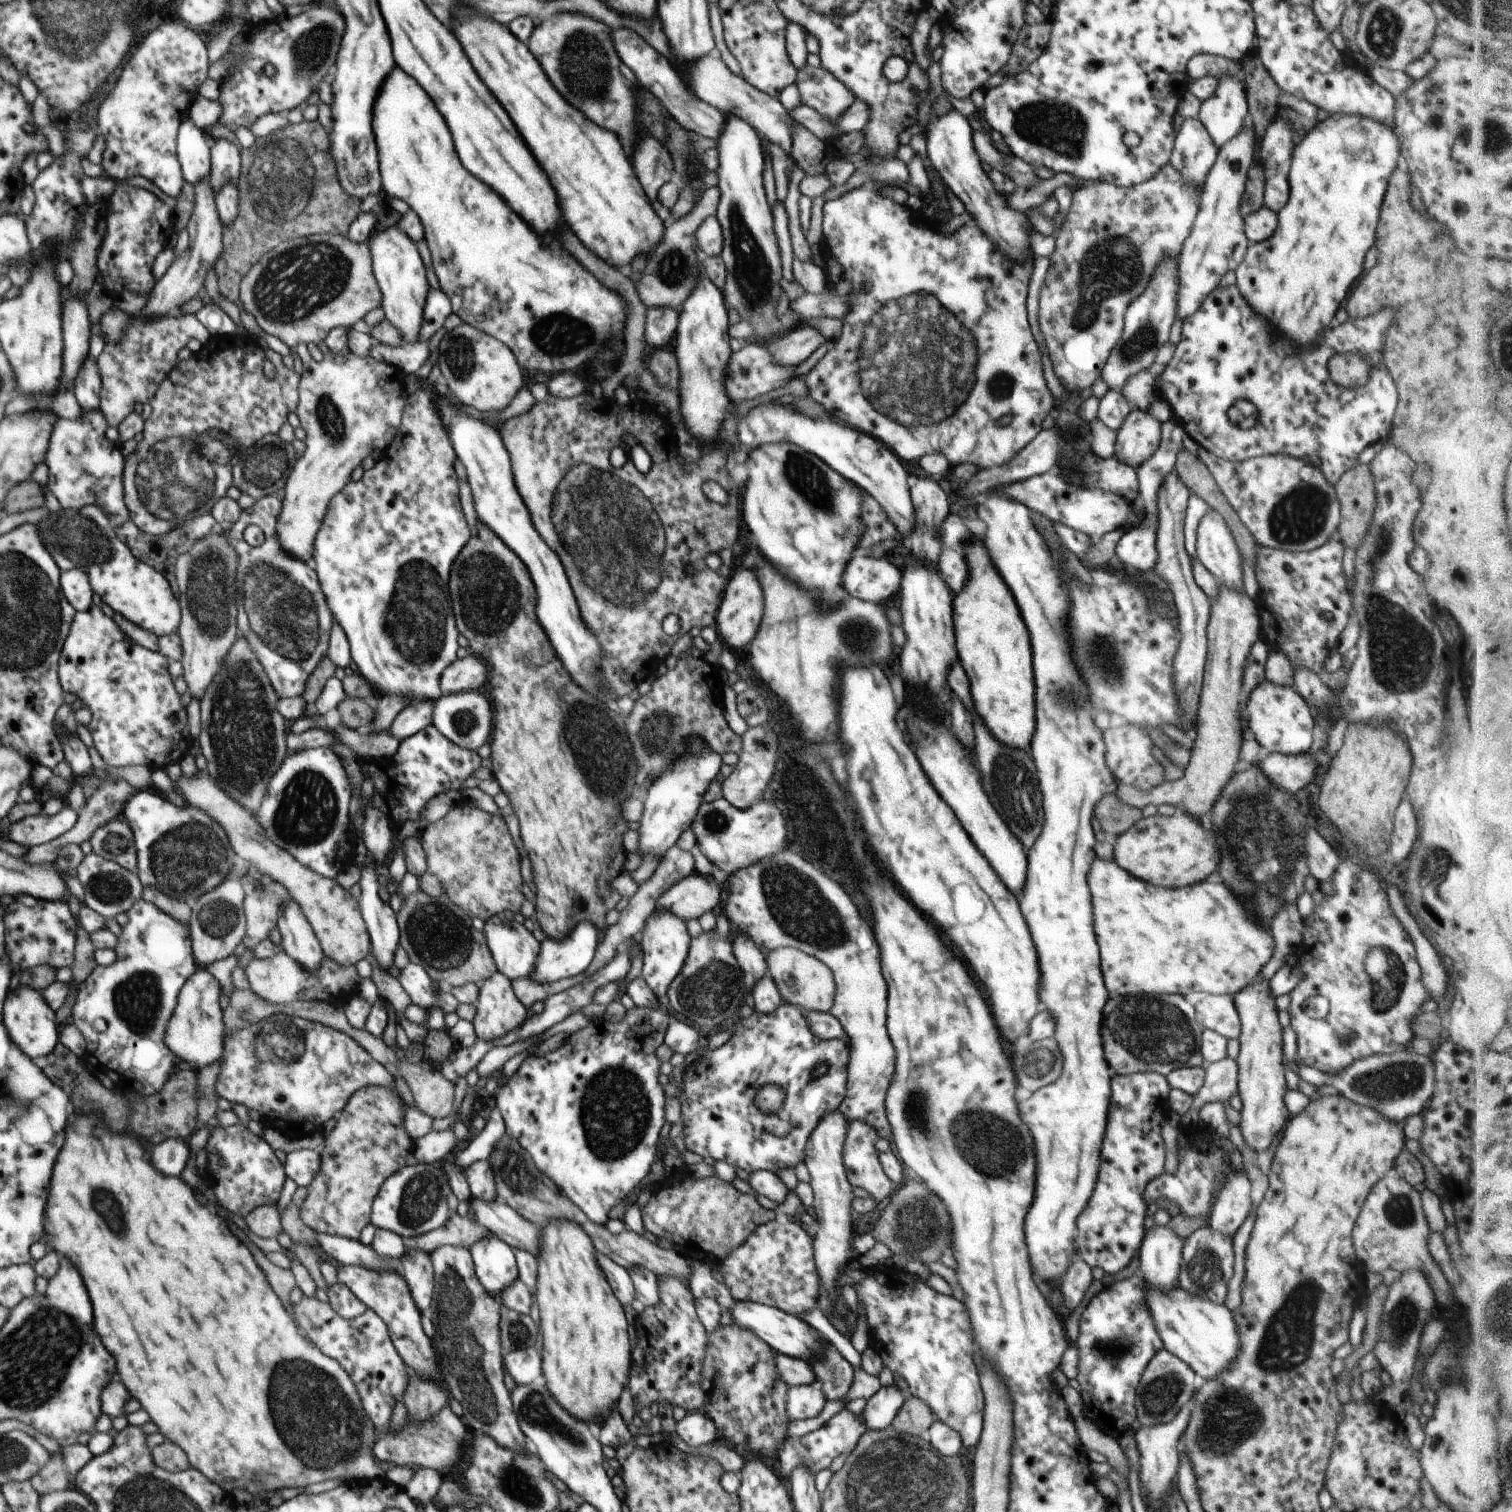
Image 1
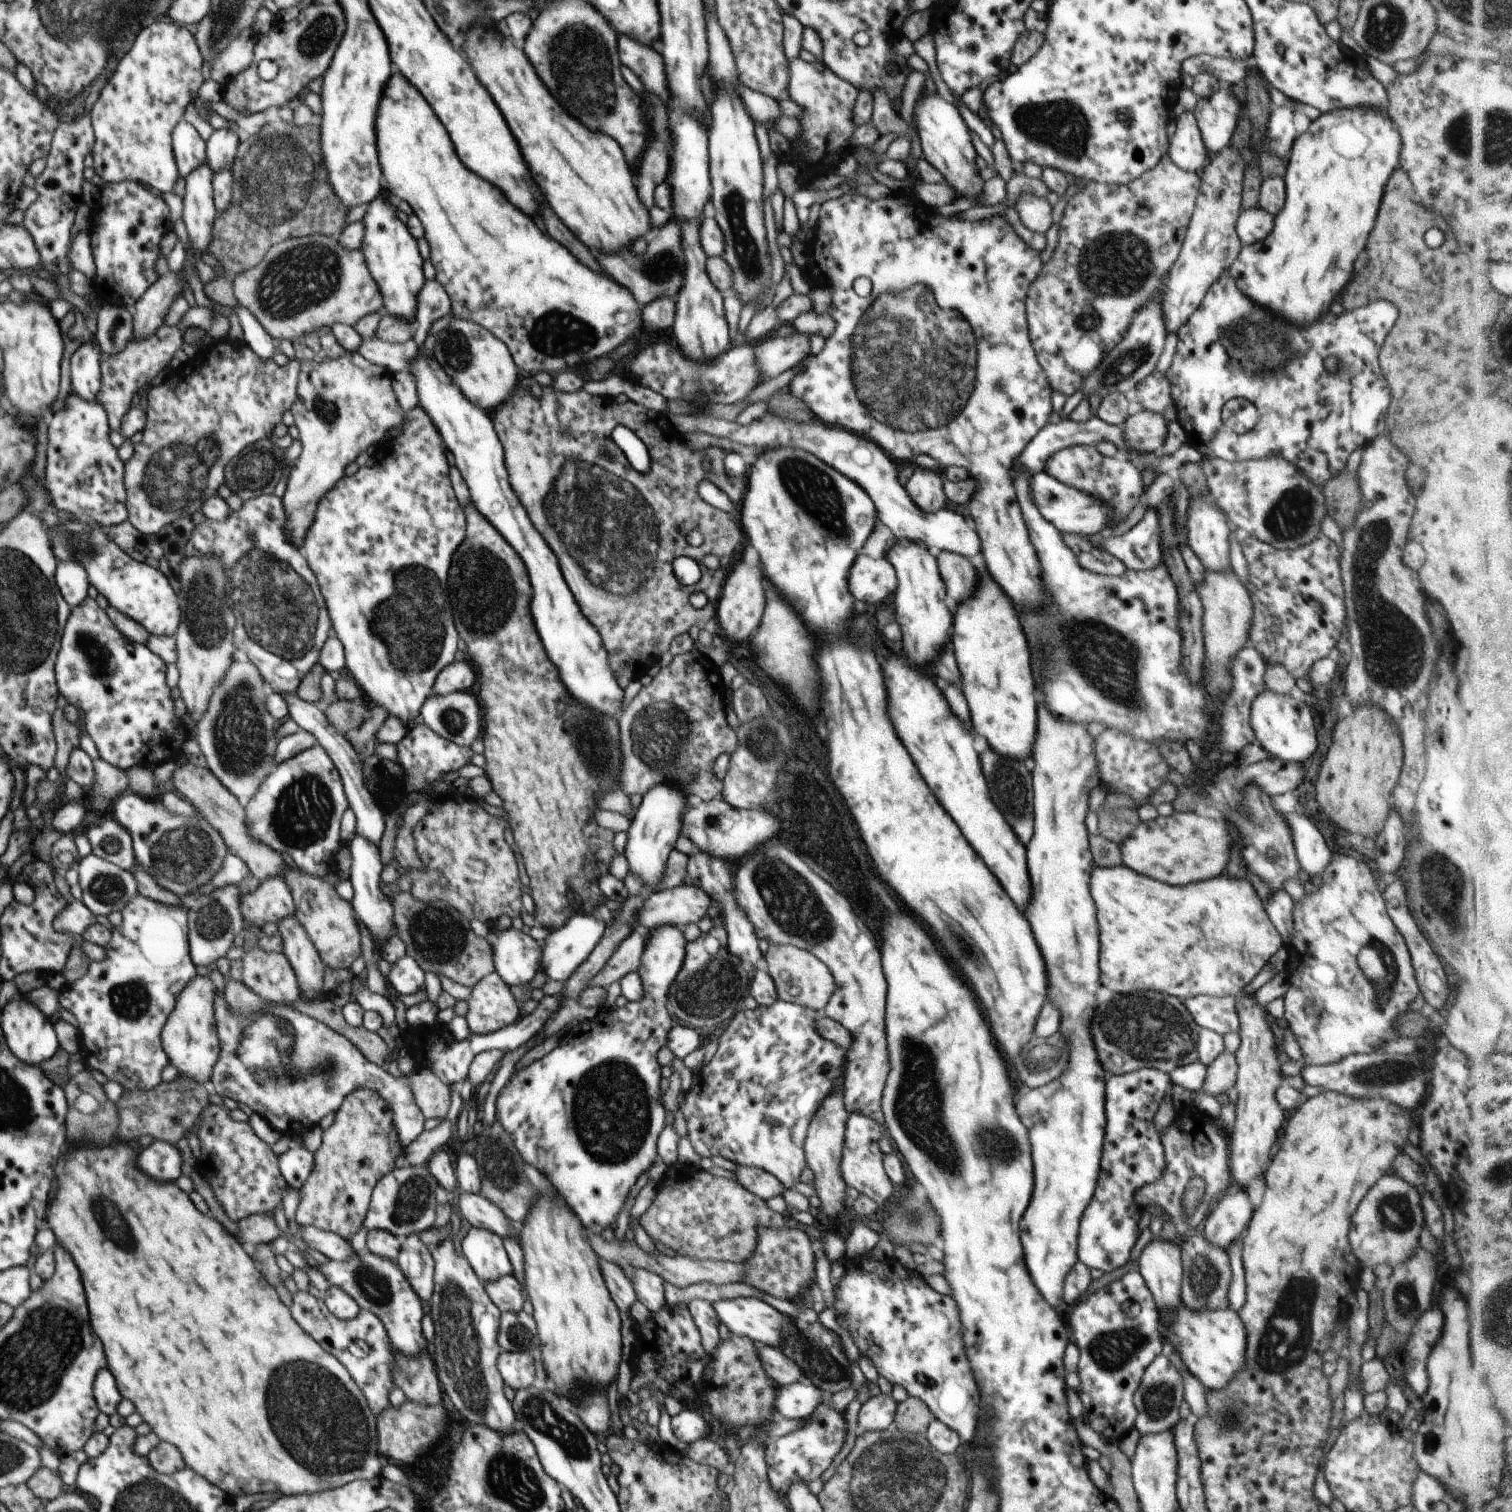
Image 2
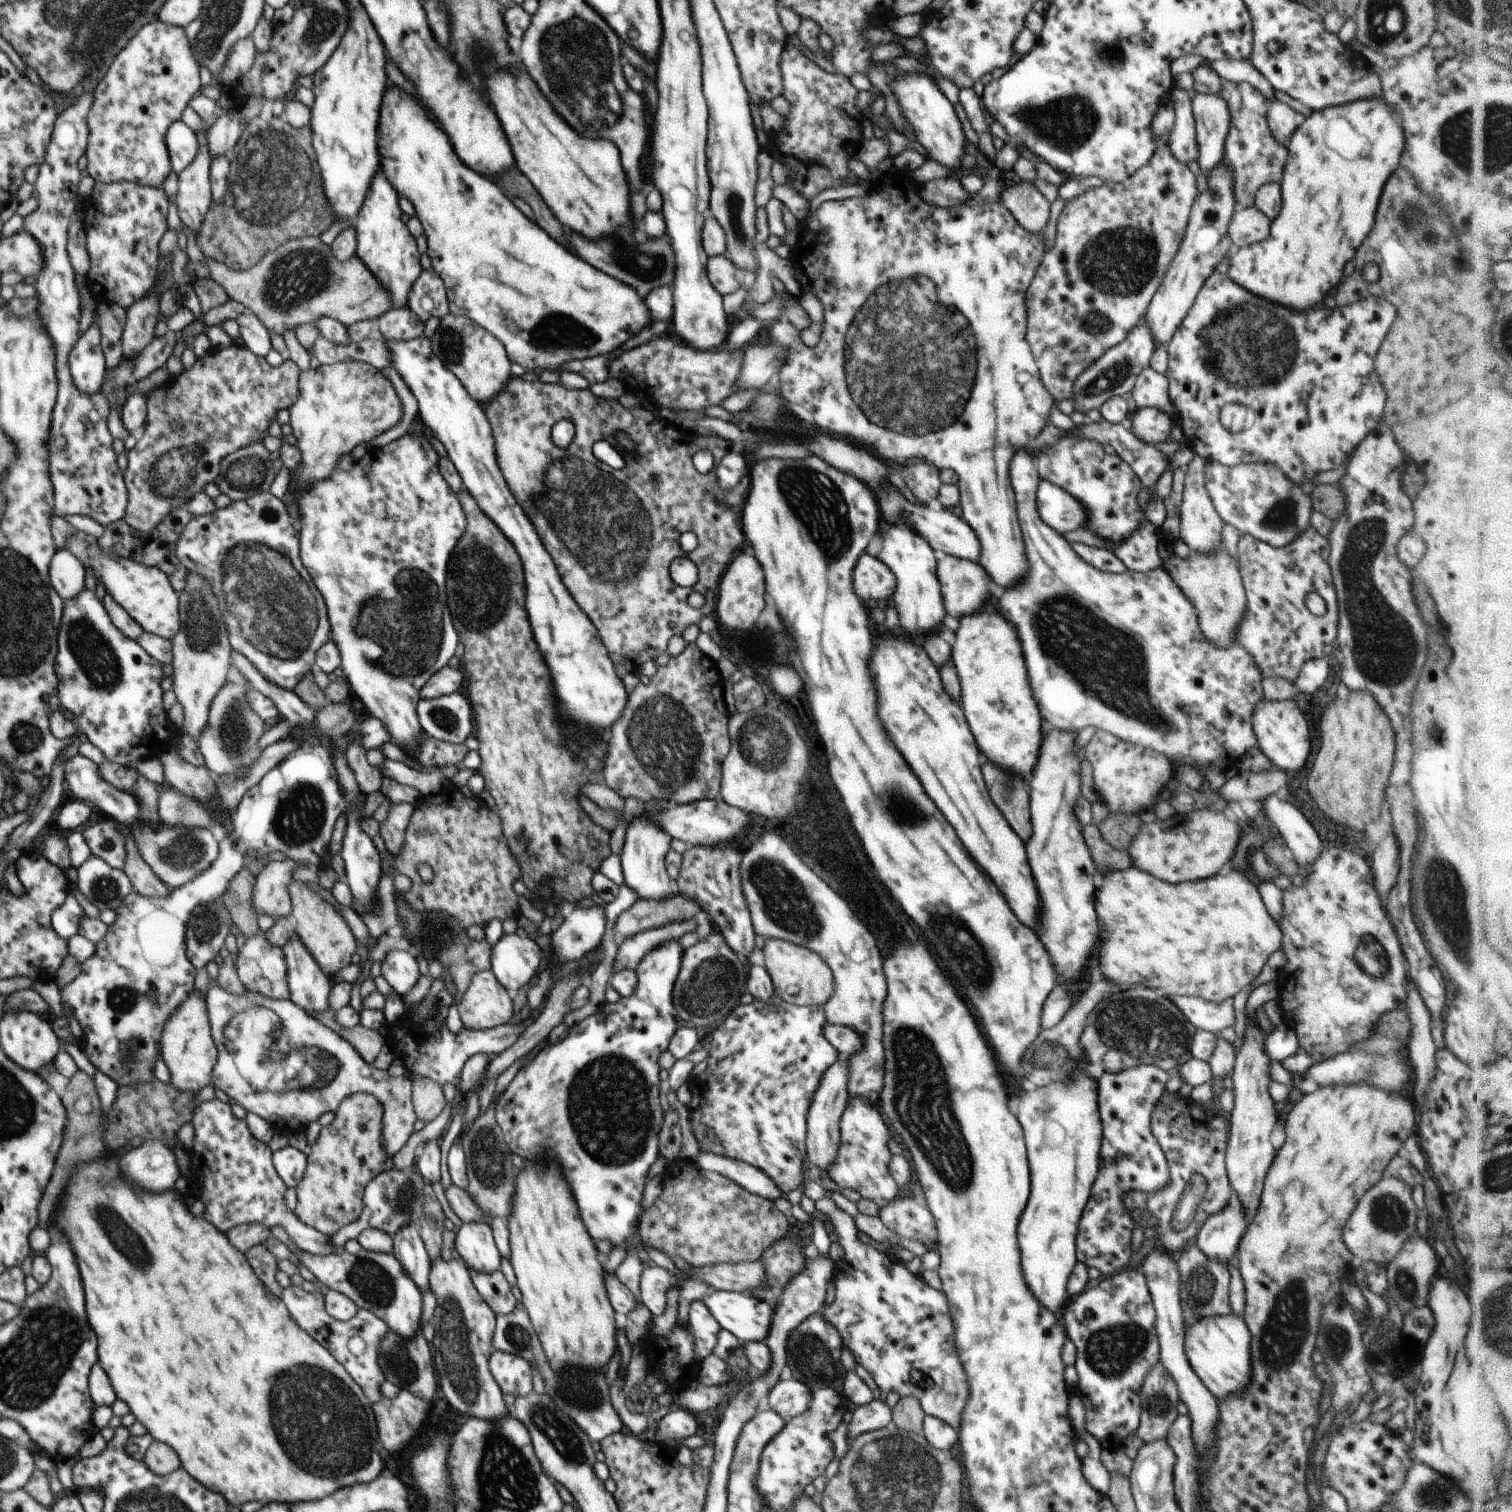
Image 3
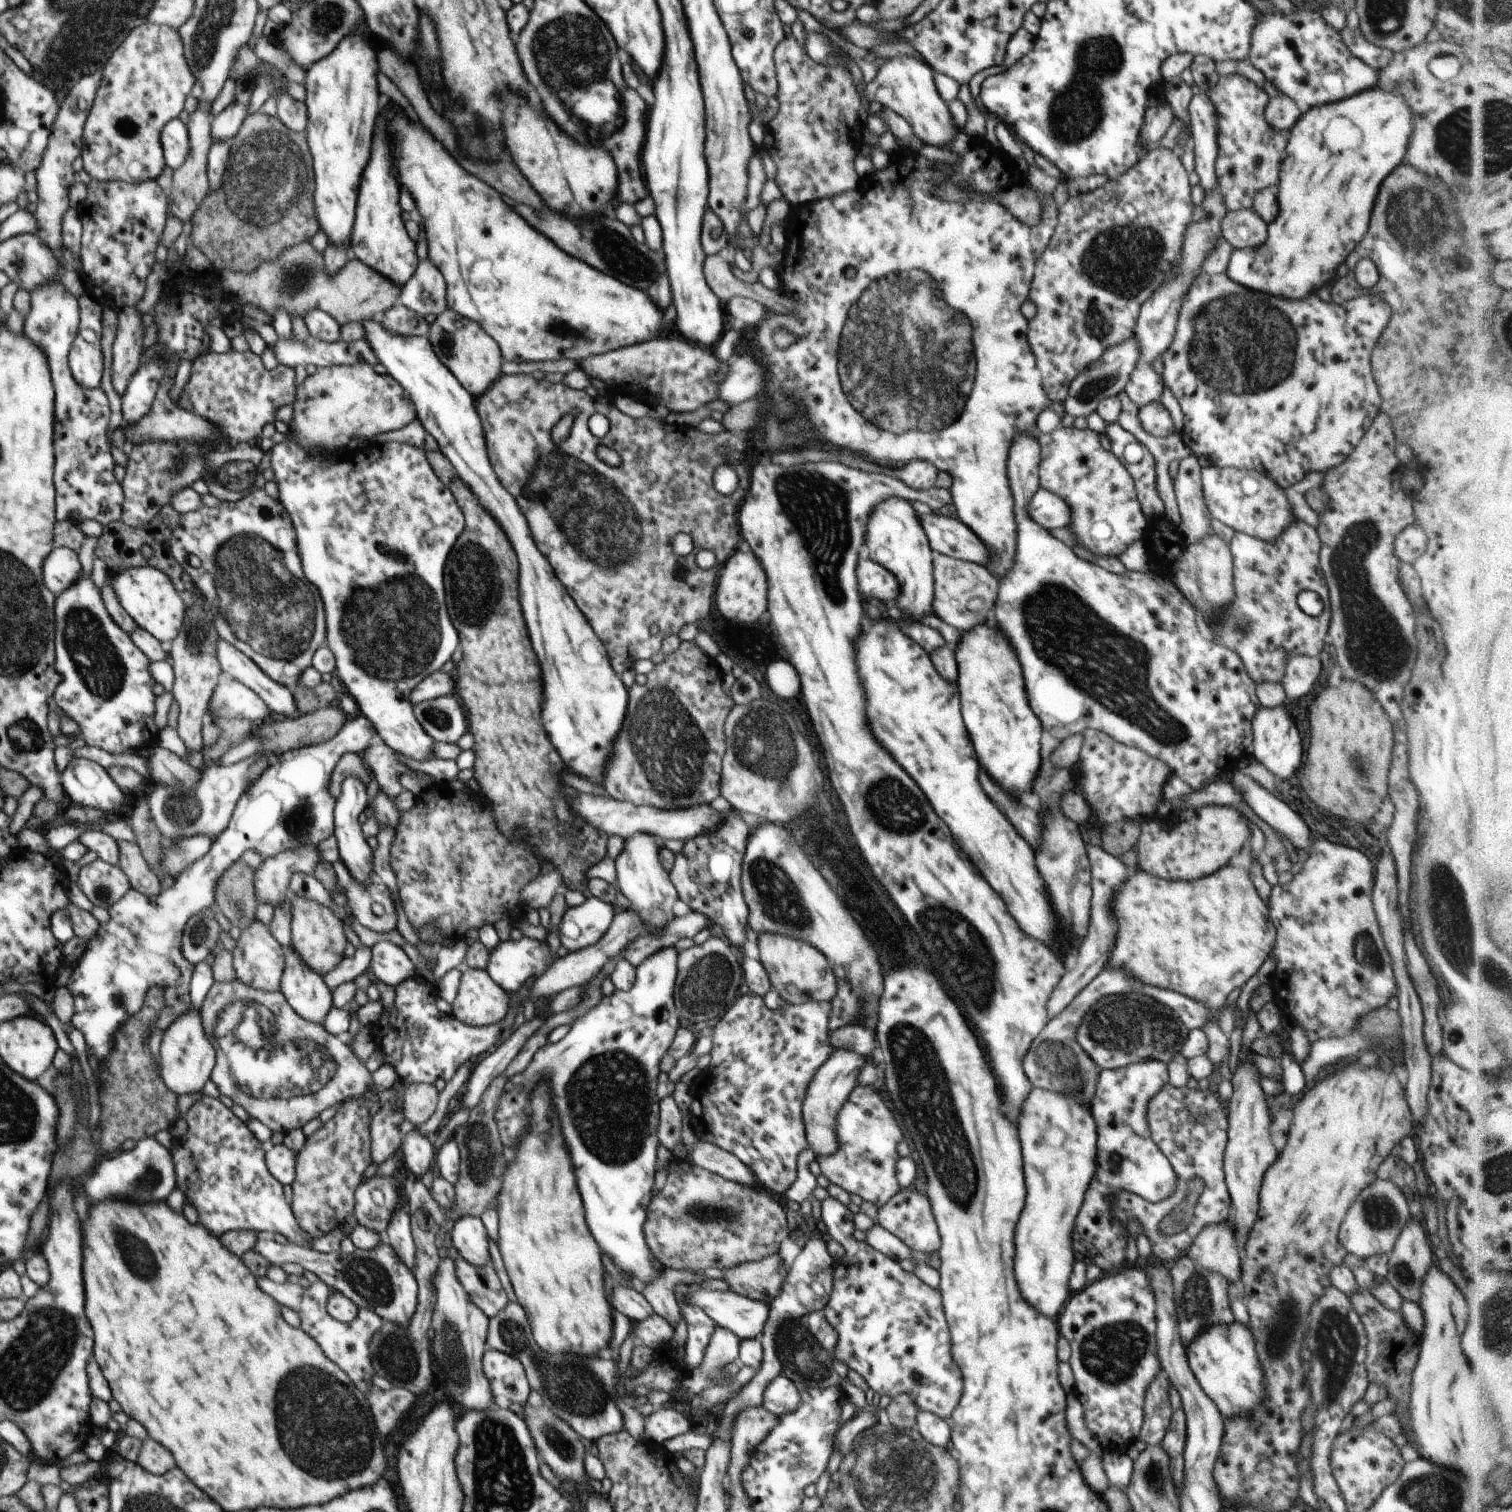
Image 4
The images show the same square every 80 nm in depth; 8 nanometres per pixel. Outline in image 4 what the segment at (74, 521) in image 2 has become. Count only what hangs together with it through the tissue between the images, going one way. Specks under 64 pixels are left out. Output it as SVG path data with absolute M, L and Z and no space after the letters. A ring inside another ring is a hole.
M152 566L128 568L122 572L109 572L114 593L126 613L138 627L152 634L162 644L169 645L179 635L182 620L186 620L186 604L174 590L171 578L166 573Z

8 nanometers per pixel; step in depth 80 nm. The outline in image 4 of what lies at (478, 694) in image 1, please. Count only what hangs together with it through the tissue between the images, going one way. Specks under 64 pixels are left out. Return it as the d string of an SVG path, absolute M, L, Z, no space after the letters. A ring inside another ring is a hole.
M448 694L412 706L426 734L438 743L456 743L468 731L466 713L456 694Z

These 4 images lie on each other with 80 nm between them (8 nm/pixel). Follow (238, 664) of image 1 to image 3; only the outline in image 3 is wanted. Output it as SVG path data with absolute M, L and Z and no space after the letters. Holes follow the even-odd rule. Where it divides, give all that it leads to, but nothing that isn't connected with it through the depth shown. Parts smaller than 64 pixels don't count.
M230 682L216 694L212 700L208 724L204 726L200 738L197 740L200 752L206 762L206 767L215 776L226 776L230 772L240 772L256 760L256 756L262 754L262 746L258 740L268 730L266 721L262 720L246 700L246 690L249 690L248 682Z

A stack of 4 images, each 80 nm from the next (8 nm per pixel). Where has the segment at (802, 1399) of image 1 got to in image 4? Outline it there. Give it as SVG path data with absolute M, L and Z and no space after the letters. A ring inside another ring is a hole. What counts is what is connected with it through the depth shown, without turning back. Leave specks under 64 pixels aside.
M776 1376L768 1382L768 1388L762 1396L762 1407L776 1417L794 1412L800 1406L800 1392L794 1381L788 1376Z

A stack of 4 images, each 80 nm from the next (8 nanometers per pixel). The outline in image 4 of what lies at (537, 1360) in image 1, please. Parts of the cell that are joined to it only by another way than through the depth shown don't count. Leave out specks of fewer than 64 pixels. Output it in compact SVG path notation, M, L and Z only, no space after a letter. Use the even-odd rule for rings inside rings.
M487 1349L482 1354L482 1372L490 1382L490 1390L499 1407L525 1405L531 1392L530 1384L524 1366L514 1358L514 1352Z

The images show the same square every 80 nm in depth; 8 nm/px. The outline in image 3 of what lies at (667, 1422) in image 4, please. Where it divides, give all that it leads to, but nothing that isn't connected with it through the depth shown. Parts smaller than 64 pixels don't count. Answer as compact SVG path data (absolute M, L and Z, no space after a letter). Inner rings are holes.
M674 1409L656 1422L656 1445L664 1443L667 1438L678 1441L695 1436L698 1430L697 1418L683 1409Z

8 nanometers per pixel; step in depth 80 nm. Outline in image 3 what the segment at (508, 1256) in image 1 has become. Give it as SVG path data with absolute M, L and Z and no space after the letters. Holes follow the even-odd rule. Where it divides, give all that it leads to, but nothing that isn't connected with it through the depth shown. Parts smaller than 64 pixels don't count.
M466 1222L458 1230L453 1243L467 1267L484 1274L500 1271L502 1256L488 1224Z

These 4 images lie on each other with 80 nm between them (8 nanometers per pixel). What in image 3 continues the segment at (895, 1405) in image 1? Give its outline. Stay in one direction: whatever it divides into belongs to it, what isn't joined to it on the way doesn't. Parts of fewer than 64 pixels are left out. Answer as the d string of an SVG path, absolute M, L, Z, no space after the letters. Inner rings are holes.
M875 1397L869 1404L857 1407L848 1424L848 1438L854 1440L869 1431L892 1426L892 1410L886 1402Z

